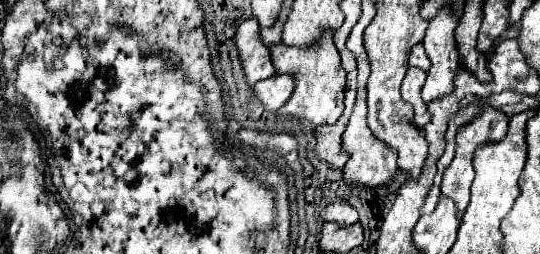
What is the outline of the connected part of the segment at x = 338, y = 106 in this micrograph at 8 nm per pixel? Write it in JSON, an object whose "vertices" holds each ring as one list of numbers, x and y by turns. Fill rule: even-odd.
{"vertices":[[326,29,324,35,308,47,290,47,284,43,276,43,270,47,272,61,276,73,290,73,296,77,296,91,292,93,290,101,278,109,282,115,294,115,308,119,314,127,322,123,336,123,342,115,342,101,344,101,344,85,346,85,346,71,340,63,338,49,332,43,332,31]]}

